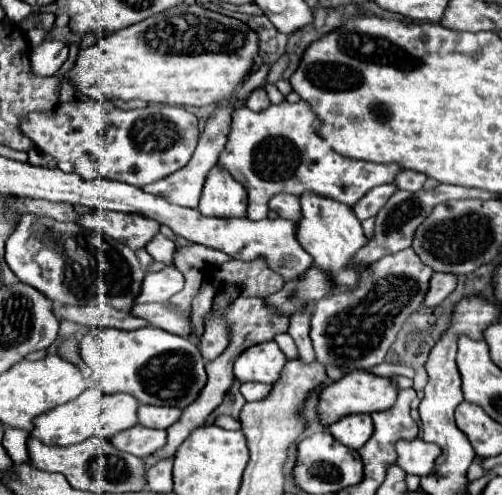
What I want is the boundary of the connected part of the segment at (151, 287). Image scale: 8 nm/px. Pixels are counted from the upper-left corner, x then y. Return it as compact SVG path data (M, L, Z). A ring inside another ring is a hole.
M167 265L165 269L149 273L145 277L139 303L161 303L161 301L167 301L175 293L179 293L183 289L183 285L185 285L183 273L179 273L177 267ZM151 277L157 277L157 279L151 279Z

